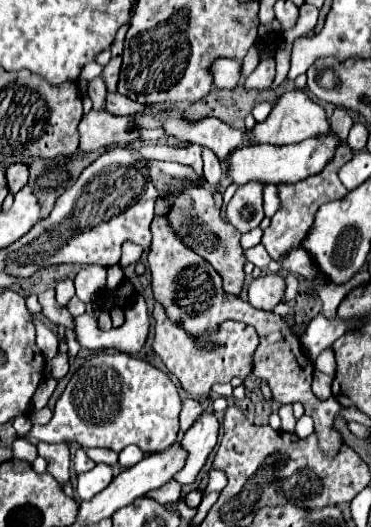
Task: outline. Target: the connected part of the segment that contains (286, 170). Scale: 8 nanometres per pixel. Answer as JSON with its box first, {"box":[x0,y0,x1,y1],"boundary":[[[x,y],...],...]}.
{"box":[227,131,341,185],"boundary":[[[329,131],[327,135],[317,135],[317,137],[309,137],[301,143],[295,145],[285,145],[285,147],[277,147],[277,145],[247,145],[243,149],[233,151],[227,161],[231,165],[231,179],[237,185],[243,185],[245,181],[263,181],[263,183],[297,183],[305,177],[317,175],[323,171],[323,167],[327,165],[327,161],[331,161],[335,157],[335,149],[341,143],[341,139],[337,137],[337,133]]]}

